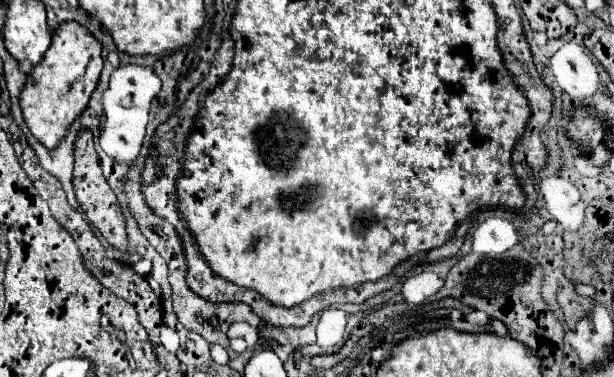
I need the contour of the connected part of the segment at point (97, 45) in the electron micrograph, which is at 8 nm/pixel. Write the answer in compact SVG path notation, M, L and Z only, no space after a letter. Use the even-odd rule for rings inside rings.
M77 22L61 24L59 32L53 34L51 48L47 50L41 64L31 70L21 92L21 110L25 124L45 148L57 148L59 140L67 136L73 120L83 114L91 92L97 88L101 70L101 42L95 40L93 34Z

